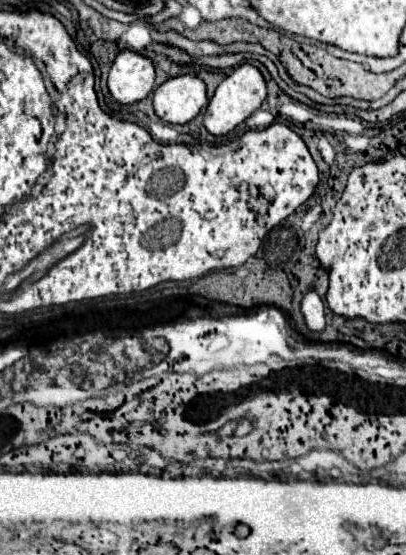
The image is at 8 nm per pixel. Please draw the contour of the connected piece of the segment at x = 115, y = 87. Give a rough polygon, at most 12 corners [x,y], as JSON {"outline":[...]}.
{"outline":[[121,50],[109,70],[109,92],[119,104],[143,100],[155,66]]}

